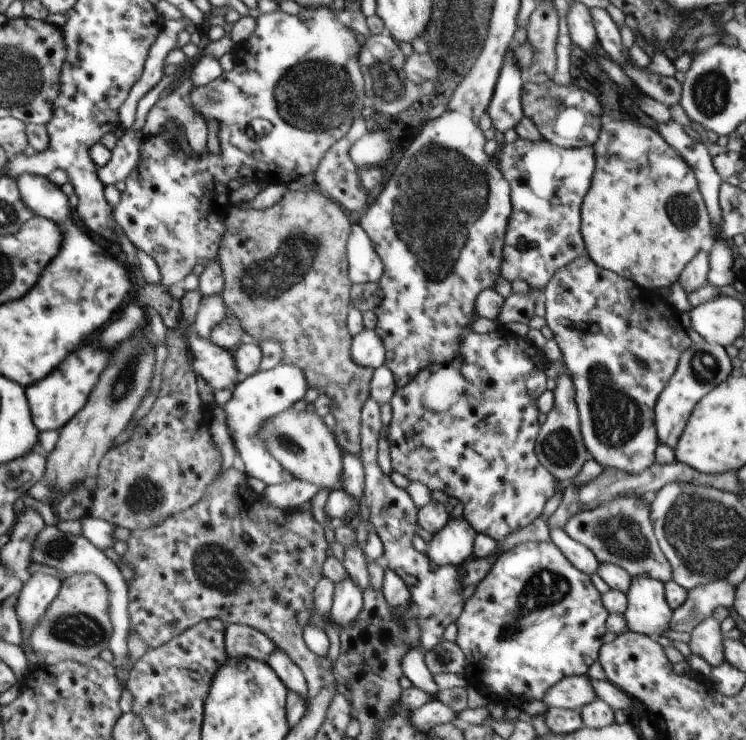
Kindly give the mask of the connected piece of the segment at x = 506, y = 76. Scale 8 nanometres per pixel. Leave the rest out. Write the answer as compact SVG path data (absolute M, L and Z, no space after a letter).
M512 46L504 55L502 70L487 112L496 131L505 133L514 128L524 118L521 102L525 72L518 68L512 56Z

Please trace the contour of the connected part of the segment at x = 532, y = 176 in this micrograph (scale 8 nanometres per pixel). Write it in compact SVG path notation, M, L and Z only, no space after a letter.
M518 137L512 144L504 144L495 160L510 184L512 208L500 275L508 282L520 278L529 288L543 289L556 270L585 253L581 206L596 170L594 144L568 149L544 139L530 142Z

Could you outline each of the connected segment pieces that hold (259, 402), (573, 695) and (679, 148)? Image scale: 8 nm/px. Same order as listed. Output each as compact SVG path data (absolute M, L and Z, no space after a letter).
M283 364L266 367L252 376L240 379L239 383L232 391L232 398L226 402L223 407L226 413L226 426L229 436L233 441L235 450L240 454L240 458L245 464L245 472L247 476L254 476L258 480L262 480L266 485L282 484L282 482L290 482L295 477L268 452L264 440L258 438L258 432L262 430L264 422L274 418L276 414L284 412L286 408L290 408L296 404L298 400L302 400L308 390L306 376L301 368L294 364Z
M587 674L568 676L557 682L546 692L543 701L549 707L562 707L581 711L596 698L592 679Z
M670 119L670 122L658 125L662 138L681 156L694 172L698 188L702 193L708 216L710 216L710 235L715 239L722 237L722 211L719 205L719 188L724 182L716 172L712 157L701 141L692 140L684 127Z

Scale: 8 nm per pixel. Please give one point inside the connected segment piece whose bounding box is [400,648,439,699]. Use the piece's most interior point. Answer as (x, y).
(413, 665)

